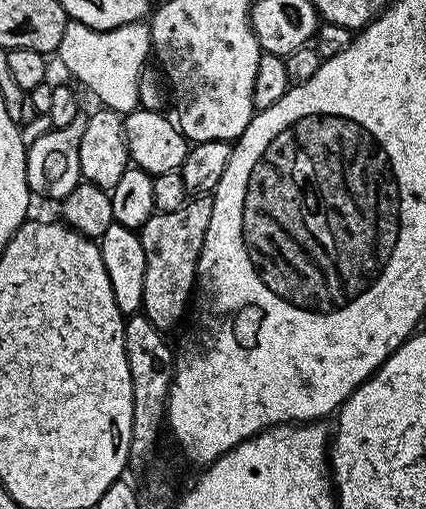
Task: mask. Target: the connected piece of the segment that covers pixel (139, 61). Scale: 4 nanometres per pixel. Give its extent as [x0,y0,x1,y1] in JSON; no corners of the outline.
[56,20,151,115]

